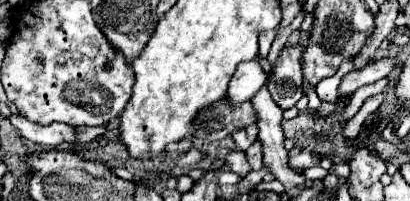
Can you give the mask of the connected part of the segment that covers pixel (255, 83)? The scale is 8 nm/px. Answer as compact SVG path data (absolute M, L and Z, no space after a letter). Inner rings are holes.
M256 59L240 63L236 75L232 77L232 83L228 85L228 99L232 99L232 103L250 101L252 95L256 95L256 91L266 83L266 79L268 75L262 71Z

